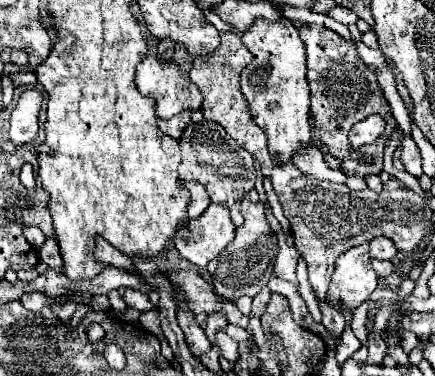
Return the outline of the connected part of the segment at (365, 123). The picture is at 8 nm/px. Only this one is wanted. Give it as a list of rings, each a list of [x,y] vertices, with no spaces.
[[[368,116],[362,122],[358,122],[352,130],[350,130],[350,144],[352,148],[360,148],[364,144],[372,144],[376,138],[382,136],[386,128],[386,120],[382,116]]]

